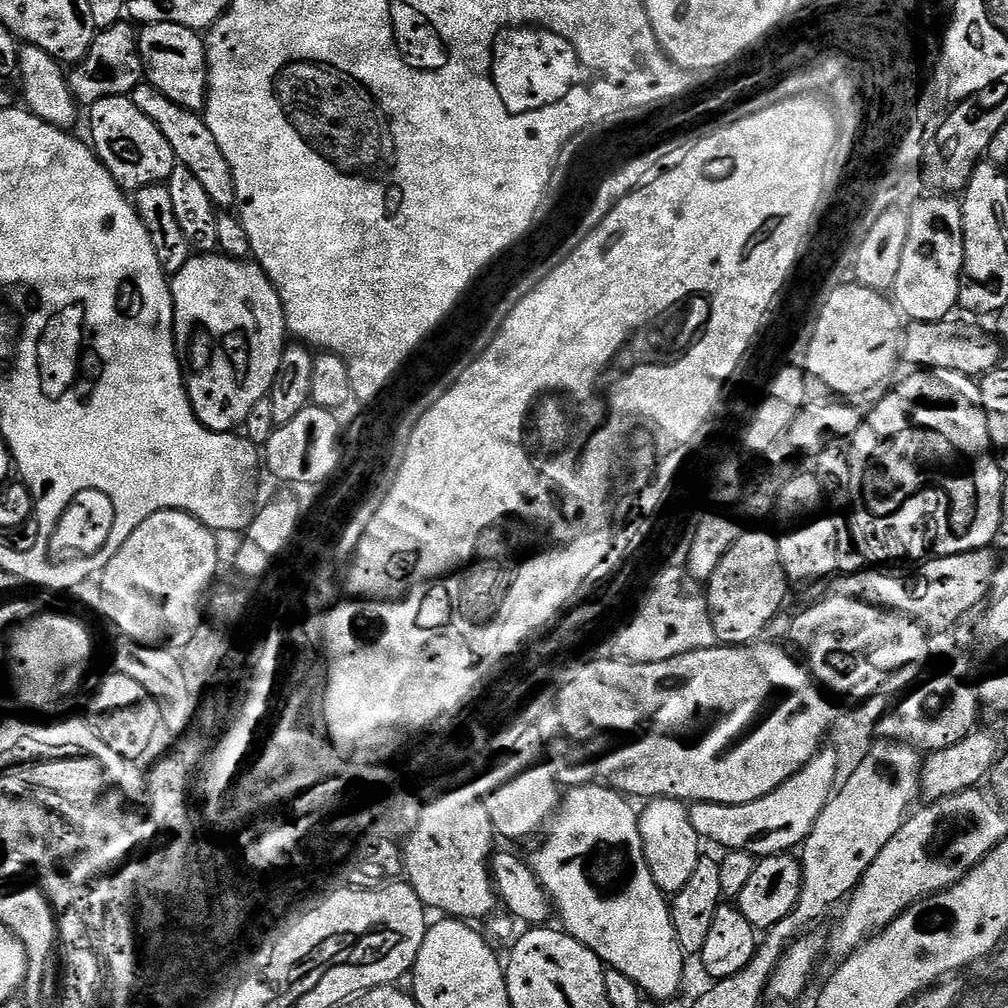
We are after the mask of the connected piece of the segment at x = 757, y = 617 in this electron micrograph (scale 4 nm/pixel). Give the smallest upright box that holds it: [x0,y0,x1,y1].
[706,531,790,646]

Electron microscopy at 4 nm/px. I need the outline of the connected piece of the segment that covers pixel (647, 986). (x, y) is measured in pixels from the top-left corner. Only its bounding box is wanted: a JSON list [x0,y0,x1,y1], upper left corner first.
[530,782,686,1002]

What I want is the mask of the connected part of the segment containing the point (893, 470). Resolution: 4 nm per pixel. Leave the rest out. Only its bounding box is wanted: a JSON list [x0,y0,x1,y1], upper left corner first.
[850,368,1006,566]

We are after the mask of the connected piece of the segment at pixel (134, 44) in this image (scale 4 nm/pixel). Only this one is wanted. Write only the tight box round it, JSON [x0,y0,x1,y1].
[67,22,145,106]

